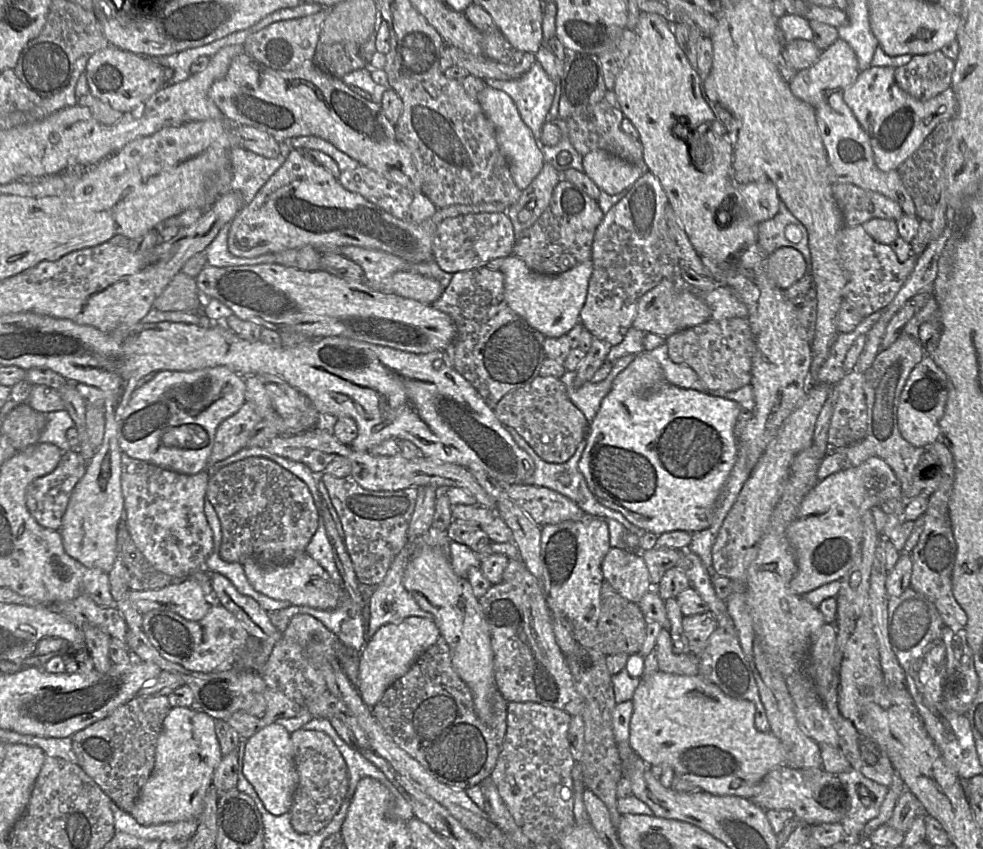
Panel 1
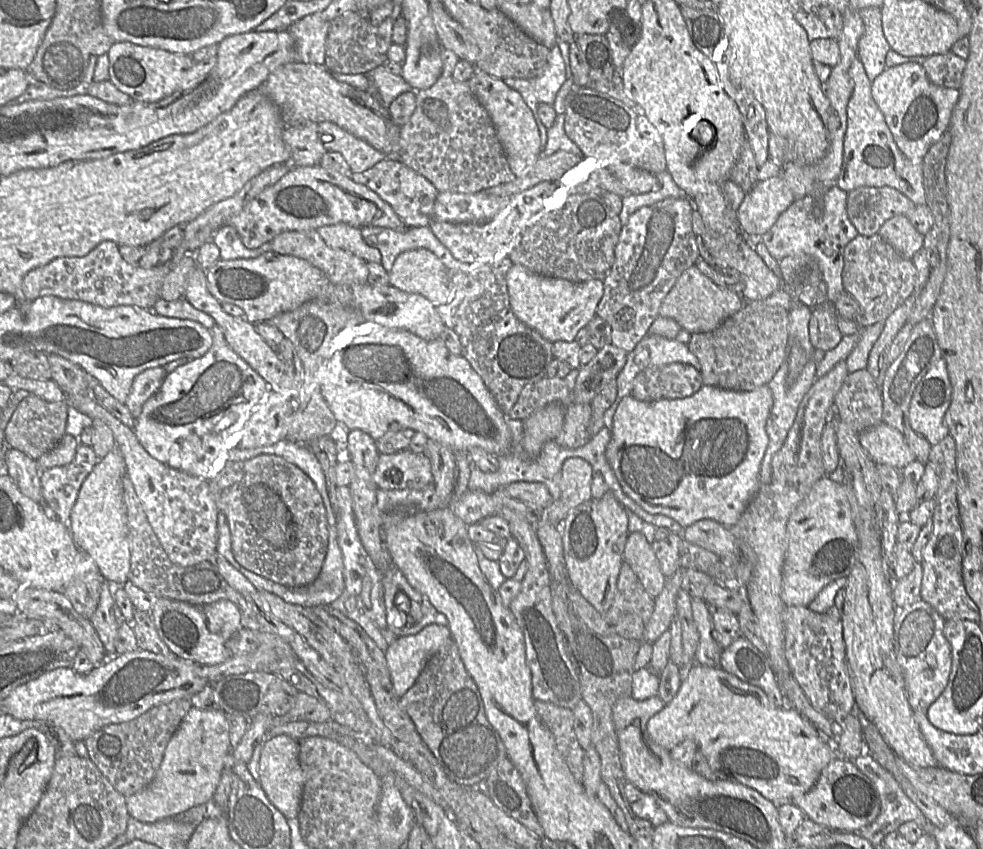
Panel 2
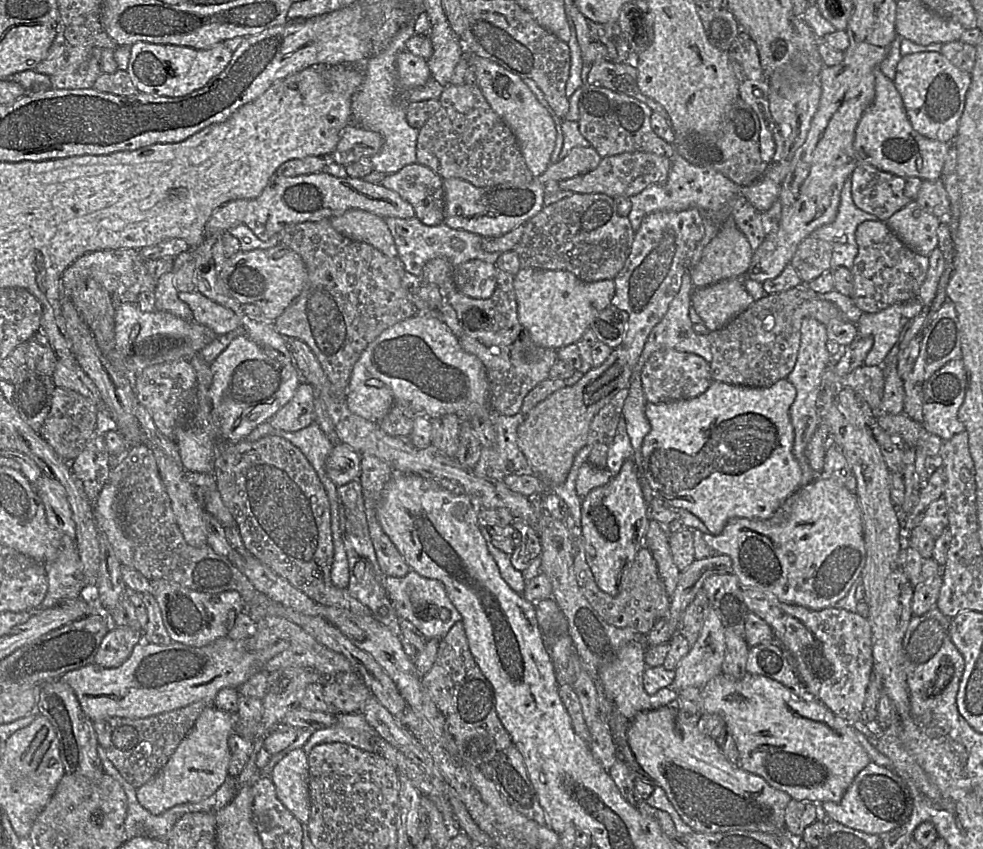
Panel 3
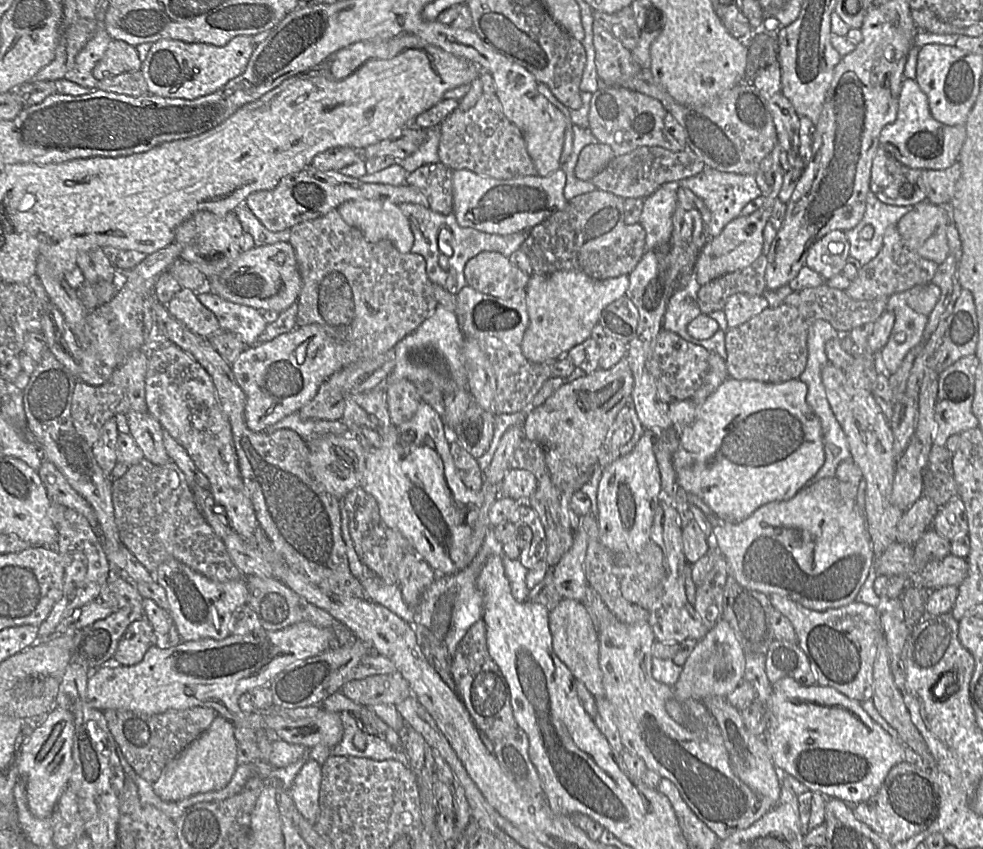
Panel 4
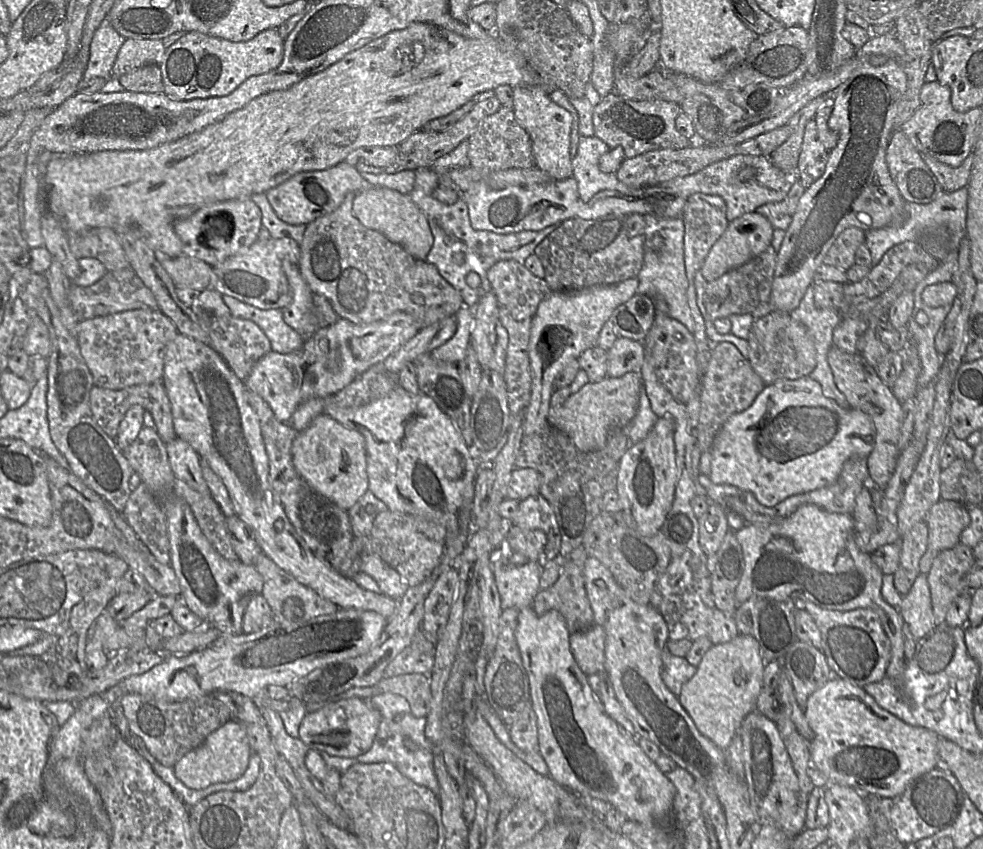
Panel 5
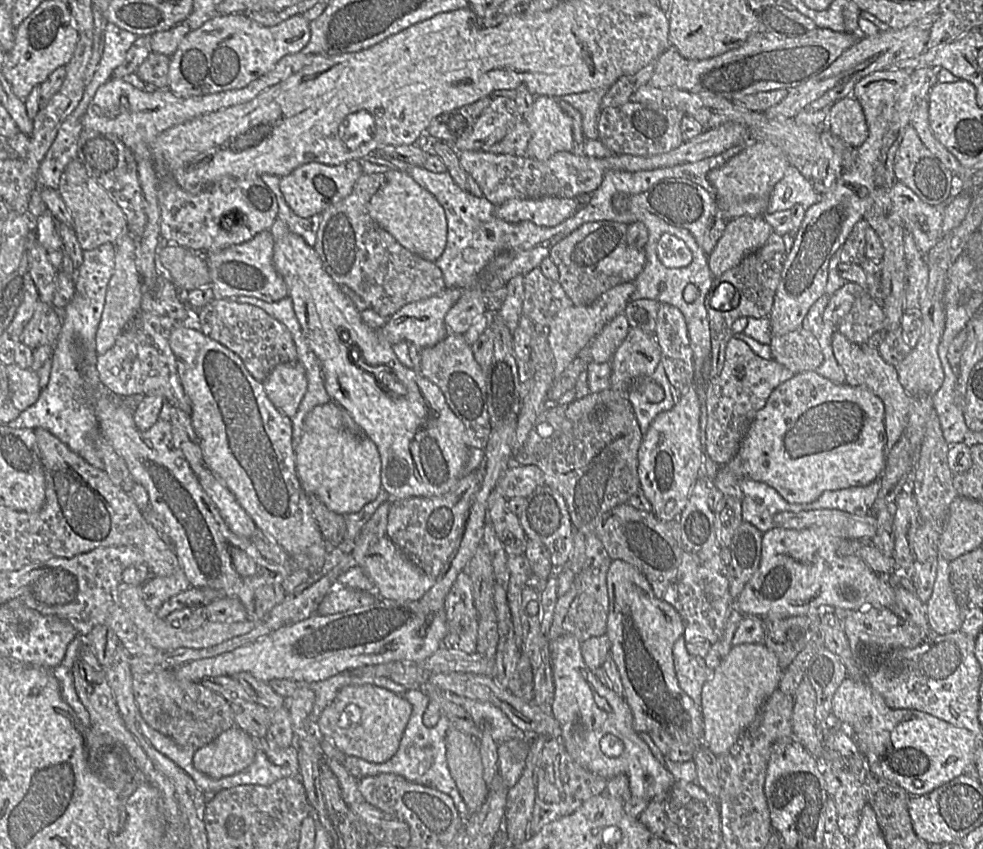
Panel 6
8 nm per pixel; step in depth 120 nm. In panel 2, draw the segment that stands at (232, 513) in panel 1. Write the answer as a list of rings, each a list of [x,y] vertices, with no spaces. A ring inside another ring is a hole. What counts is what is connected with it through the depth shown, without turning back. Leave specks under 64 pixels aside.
[[[260,454],[240,461],[226,461],[222,469],[209,479],[210,493],[219,510],[225,515],[231,535],[232,554],[235,562],[242,568],[258,574],[268,580],[291,588],[301,588],[312,584],[319,576],[328,550],[328,522],[322,496],[315,483],[299,467],[273,454]]]

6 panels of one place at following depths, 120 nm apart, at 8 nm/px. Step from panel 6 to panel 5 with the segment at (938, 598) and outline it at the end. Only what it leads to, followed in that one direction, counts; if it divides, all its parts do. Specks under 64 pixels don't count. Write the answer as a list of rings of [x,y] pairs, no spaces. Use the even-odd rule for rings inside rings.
[[[927,573],[918,575],[909,592],[903,595],[898,610],[914,639],[918,640],[936,625]]]

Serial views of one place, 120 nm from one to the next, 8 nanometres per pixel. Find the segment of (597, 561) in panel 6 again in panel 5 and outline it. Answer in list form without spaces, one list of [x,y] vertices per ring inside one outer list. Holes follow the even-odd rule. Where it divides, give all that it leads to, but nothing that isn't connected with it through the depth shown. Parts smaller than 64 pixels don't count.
[[[582,545],[570,552],[563,563],[558,580],[550,587],[539,591],[533,599],[532,608],[538,615],[557,610],[565,619],[570,633],[583,631],[595,624],[594,613],[585,589],[584,565],[589,557]]]

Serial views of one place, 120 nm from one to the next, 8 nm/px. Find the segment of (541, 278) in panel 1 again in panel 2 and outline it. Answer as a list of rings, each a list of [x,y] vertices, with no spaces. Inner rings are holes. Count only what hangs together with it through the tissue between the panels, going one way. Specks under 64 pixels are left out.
[[[513,264],[505,278],[510,306],[515,316],[551,343],[575,341],[577,333],[596,316],[596,308],[604,291],[600,279],[572,282],[537,274],[520,264]]]

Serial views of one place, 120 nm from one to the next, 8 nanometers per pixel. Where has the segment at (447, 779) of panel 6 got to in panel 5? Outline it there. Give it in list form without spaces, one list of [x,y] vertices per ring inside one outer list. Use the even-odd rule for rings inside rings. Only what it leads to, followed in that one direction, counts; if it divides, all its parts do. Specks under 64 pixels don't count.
[[[385,692],[371,697],[370,703],[382,714],[382,720],[372,748],[355,758],[331,756],[325,752],[320,752],[328,767],[342,774],[357,763],[390,763],[412,782],[428,788],[436,795],[440,795],[441,787],[434,770],[434,746],[425,736],[426,719],[414,717],[411,714],[407,699],[398,694]],[[407,740],[415,742],[418,746],[417,749],[408,750],[405,747]]]

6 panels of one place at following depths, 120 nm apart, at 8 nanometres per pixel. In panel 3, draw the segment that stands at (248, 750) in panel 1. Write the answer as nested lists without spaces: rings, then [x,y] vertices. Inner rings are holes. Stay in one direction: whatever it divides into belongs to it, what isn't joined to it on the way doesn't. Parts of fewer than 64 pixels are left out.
[[[302,748],[288,752],[274,766],[270,779],[278,799],[302,823],[310,818],[308,753]]]

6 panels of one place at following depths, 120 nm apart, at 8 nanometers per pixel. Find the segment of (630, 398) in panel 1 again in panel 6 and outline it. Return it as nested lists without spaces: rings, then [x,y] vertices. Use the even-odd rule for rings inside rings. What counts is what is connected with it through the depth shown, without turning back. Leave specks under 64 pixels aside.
[[[816,371],[795,374],[791,379],[779,385],[770,394],[766,405],[756,414],[747,433],[742,439],[735,457],[725,466],[739,478],[746,478],[756,482],[766,483],[790,503],[811,503],[826,491],[841,490],[855,486],[866,486],[878,480],[886,465],[887,452],[884,423],[883,401],[866,387],[851,386],[847,383],[835,384]]]

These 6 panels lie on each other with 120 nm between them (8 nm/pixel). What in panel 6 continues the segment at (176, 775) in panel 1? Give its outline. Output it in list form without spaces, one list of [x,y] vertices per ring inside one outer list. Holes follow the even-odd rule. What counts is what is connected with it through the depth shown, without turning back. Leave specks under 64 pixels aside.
[[[233,726],[198,749],[193,756],[193,766],[210,778],[219,779],[243,771],[255,755],[254,740],[240,727]]]

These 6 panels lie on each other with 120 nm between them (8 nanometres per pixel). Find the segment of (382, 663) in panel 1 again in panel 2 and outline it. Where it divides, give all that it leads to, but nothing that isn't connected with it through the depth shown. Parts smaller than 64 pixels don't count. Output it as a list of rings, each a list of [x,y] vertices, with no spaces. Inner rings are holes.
[[[430,624],[414,635],[397,636],[384,651],[394,693],[401,697],[415,683],[430,657],[450,637],[447,626]]]

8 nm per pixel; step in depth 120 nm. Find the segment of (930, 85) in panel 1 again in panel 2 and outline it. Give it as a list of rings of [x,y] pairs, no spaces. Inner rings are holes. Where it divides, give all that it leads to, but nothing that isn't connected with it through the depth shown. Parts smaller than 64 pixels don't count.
[[[950,50],[927,54],[928,59],[915,56],[914,62],[920,63],[929,79],[935,84],[959,88],[966,59],[956,55]]]

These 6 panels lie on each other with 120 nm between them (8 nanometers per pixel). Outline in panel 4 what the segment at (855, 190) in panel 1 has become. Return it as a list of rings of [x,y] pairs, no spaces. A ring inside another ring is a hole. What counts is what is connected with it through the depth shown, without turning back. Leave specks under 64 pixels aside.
[[[880,146],[872,163],[870,190],[879,201],[893,206],[914,206],[927,199],[921,170],[902,164]]]

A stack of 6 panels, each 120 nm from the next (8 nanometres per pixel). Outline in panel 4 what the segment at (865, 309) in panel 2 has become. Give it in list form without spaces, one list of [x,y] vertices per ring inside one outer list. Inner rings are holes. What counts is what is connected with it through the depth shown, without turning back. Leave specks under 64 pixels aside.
[[[889,226],[883,236],[883,245],[879,253],[857,273],[846,294],[854,300],[873,300],[879,297],[891,297],[894,294],[931,282],[938,264],[911,251],[903,242],[895,226]]]

